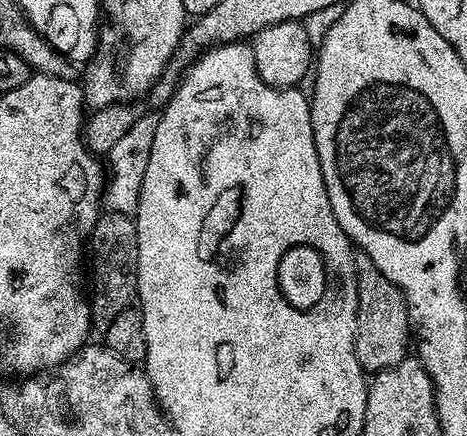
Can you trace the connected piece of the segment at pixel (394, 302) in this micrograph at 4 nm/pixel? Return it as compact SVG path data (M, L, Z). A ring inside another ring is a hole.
M362 251L356 252L355 270L357 271L357 295L359 296L359 314L357 315L357 335L355 336L355 354L359 366L368 374L374 375L397 363L408 360L409 346L413 341L407 301L396 285L389 283L381 271Z

